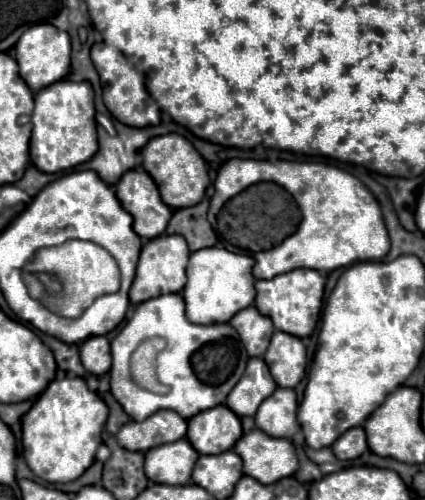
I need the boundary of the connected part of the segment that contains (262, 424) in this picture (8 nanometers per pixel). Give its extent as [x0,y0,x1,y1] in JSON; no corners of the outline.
[254,388,300,438]

